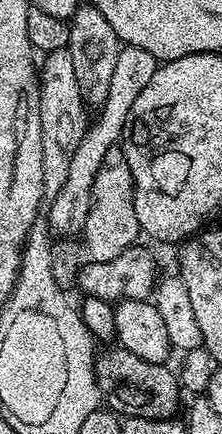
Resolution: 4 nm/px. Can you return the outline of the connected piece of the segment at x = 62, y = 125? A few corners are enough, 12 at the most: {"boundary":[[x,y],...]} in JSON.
{"boundary":[[73,61],[39,77],[43,190],[55,196],[89,126]]}

